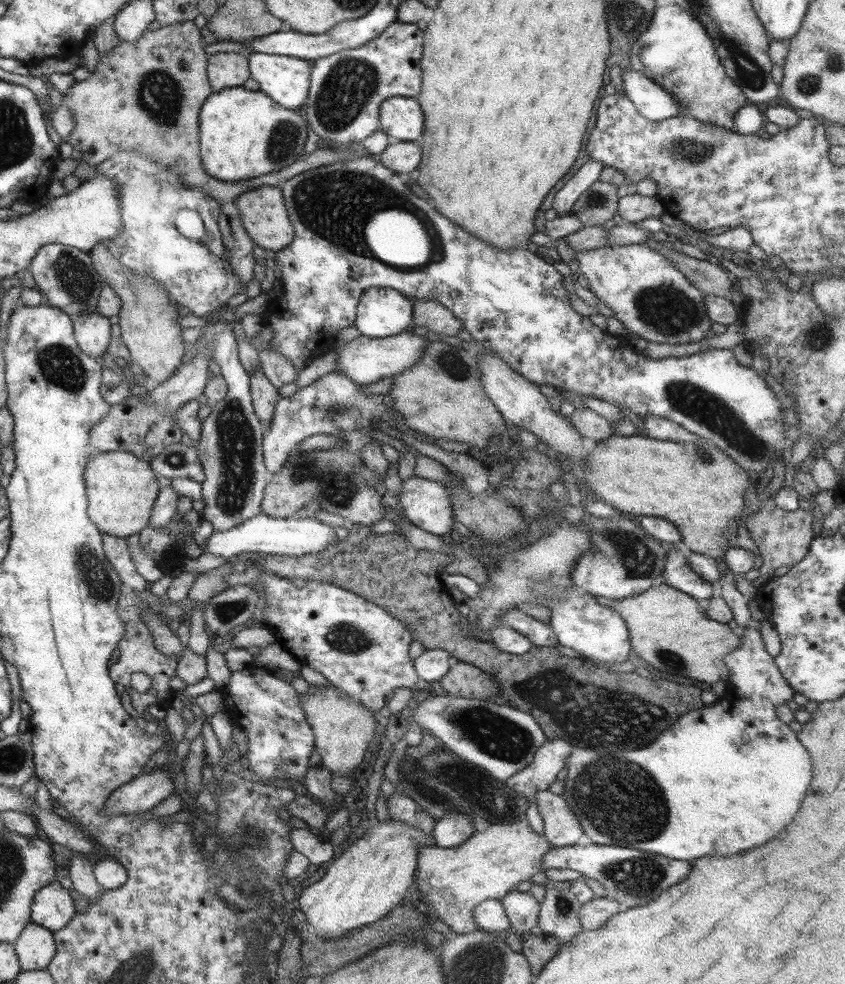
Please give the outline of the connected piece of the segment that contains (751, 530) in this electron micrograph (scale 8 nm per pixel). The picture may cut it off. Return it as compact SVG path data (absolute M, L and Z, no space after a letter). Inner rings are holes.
M768 505L749 515L747 522L744 522L745 530L763 559L762 565L757 569L760 575L751 581L752 586L759 588L764 583L766 584L774 576L775 568L779 568L779 566L792 567L803 560L811 540L814 538L812 509L813 505L807 510L798 507L793 512L785 513L777 506Z

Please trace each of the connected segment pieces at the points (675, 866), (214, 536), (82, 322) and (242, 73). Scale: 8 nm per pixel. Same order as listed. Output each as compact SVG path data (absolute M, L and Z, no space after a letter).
M587 844L555 847L542 858L543 870L569 868L584 877L593 878L605 889L606 899L615 900L627 908L639 907L655 900L667 887L682 881L689 872L690 862L671 860L652 852L610 844Z
M261 512L259 513L259 515L251 517L251 519L243 521L243 523L240 523L239 525L237 525L237 527L233 527L221 532L213 531L209 538L207 538L207 540L205 541L204 548L202 549L199 546L199 549L202 551L202 554L209 553L214 556L222 557L224 560L229 559L242 552L252 552L261 556L278 555L285 557L299 557L319 553L323 551L325 547L331 545L331 543L333 543L333 541L335 540L335 530L333 530L331 526L322 524L321 522L319 522L319 520L316 520L314 518L298 518L295 516L291 516L285 519L272 518L266 516L263 512Z
M82 312L70 317L73 336L80 351L87 356L95 358L106 352L109 344L108 318L97 312Z
M218 53L208 56L206 78L212 92L225 88L241 87L250 79L246 56Z

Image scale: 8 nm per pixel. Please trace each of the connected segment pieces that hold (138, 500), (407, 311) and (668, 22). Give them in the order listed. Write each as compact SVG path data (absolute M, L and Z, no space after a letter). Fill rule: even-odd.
M125 451L92 452L88 456L83 478L91 524L102 534L125 539L147 527L149 515L158 495L156 474L149 463Z
M368 288L359 299L354 326L369 338L385 338L412 324L411 300L392 288Z
M679 5L655 7L649 28L631 46L629 68L667 89L675 98L681 116L735 132L733 117L747 104L745 95L724 74L703 25Z

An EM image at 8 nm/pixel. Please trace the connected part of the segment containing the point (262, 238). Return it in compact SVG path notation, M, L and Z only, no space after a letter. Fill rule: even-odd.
M263 186L244 192L237 197L236 207L241 214L242 227L253 244L265 249L269 255L285 248L292 241L294 228L287 218L282 192L277 188Z

